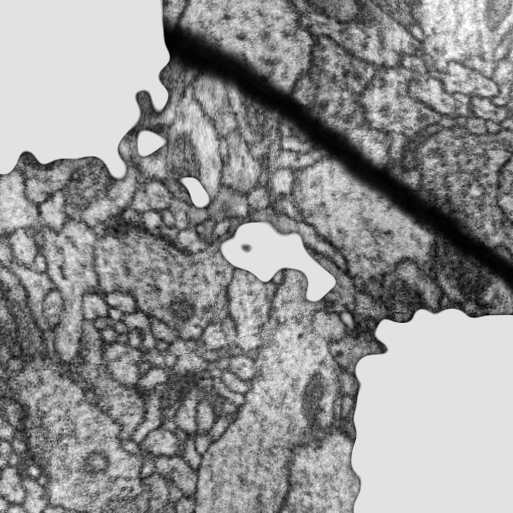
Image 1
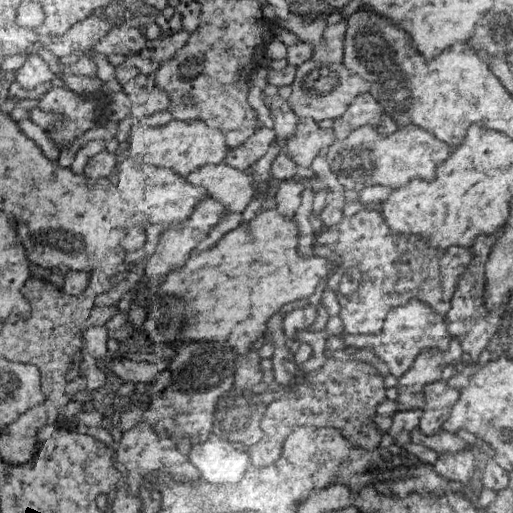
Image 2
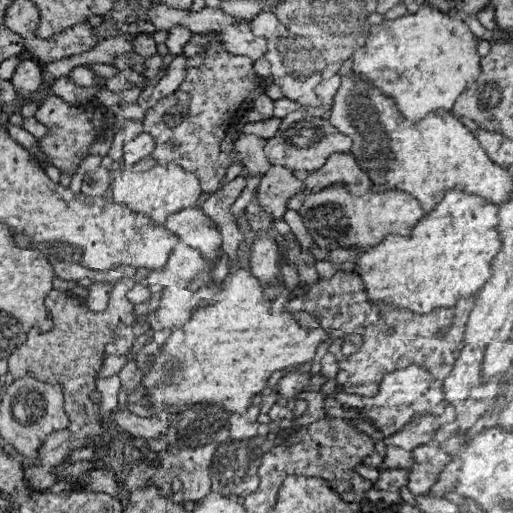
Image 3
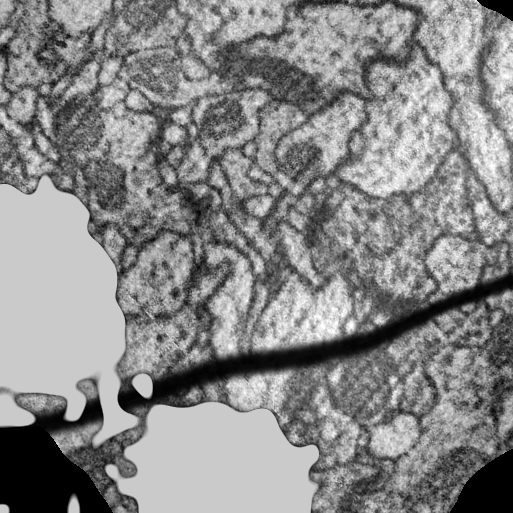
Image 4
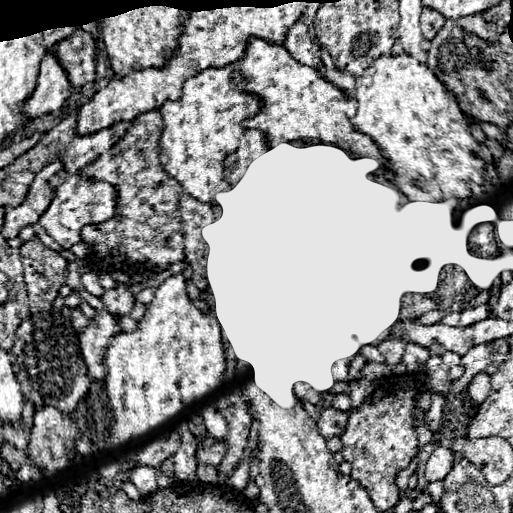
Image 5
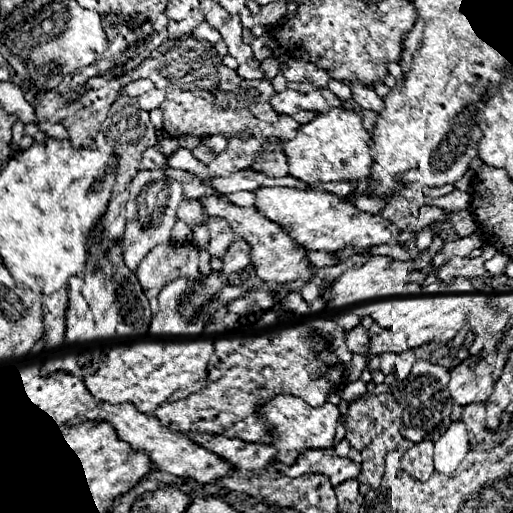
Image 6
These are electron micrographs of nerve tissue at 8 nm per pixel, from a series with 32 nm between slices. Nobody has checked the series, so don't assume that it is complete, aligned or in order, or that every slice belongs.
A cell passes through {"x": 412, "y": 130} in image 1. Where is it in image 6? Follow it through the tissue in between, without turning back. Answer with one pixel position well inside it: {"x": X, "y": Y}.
{"x": 300, "y": 426}

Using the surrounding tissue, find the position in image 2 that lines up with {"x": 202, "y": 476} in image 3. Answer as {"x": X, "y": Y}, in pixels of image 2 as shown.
{"x": 203, "y": 422}

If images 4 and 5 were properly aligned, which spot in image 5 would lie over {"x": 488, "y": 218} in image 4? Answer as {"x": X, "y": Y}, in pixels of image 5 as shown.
{"x": 94, "y": 144}

